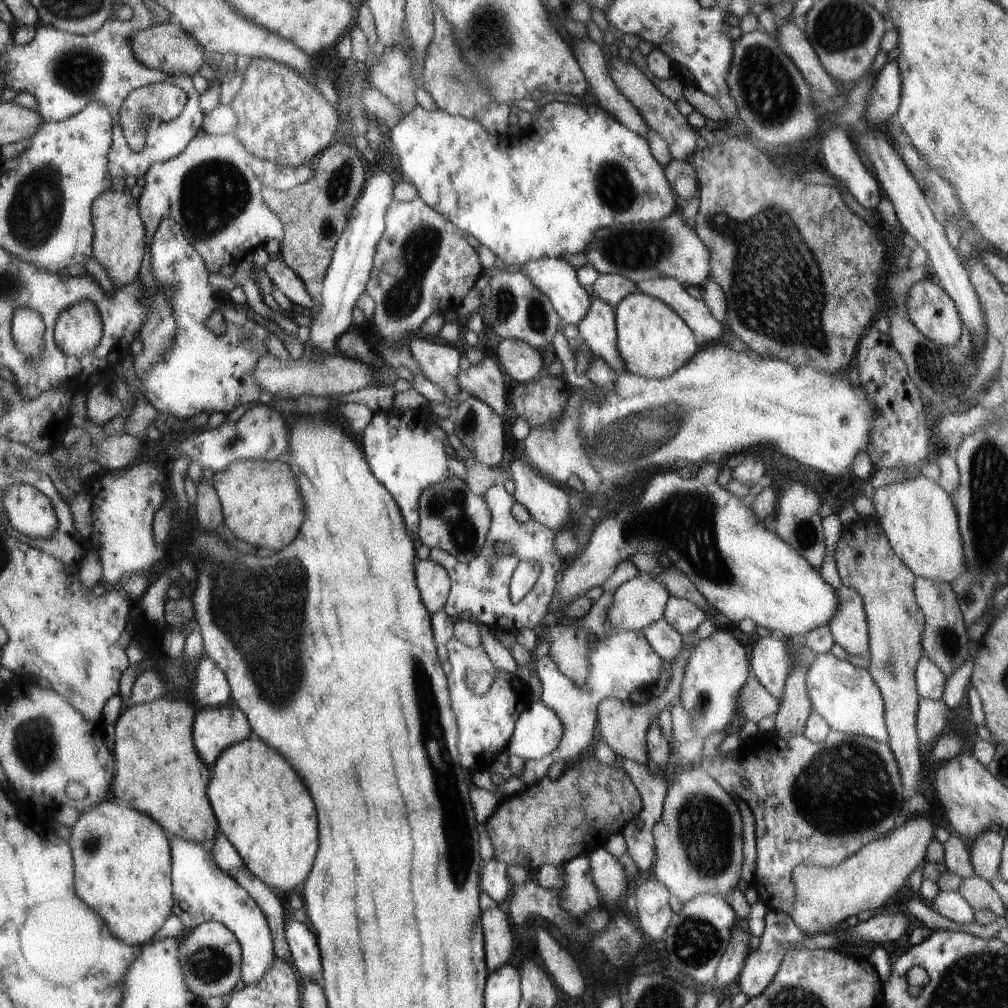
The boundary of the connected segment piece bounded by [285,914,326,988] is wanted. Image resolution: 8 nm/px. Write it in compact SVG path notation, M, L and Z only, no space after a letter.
M286 914L285 927L288 942L291 943L293 959L297 968L302 972L302 976L318 981L326 988L322 950L320 950L318 936L312 932L312 928L308 924L298 922L290 914Z

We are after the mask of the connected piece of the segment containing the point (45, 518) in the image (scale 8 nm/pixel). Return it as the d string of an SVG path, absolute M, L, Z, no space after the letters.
M22 483L11 487L5 499L6 514L18 532L34 538L52 538L59 531L59 516L52 499L38 486Z

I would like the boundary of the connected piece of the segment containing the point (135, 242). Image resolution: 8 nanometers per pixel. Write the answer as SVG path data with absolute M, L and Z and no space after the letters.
M114 188L96 199L93 220L95 222L95 258L104 266L114 285L124 287L140 278L147 255L147 226L141 212L141 199L136 199L129 191Z

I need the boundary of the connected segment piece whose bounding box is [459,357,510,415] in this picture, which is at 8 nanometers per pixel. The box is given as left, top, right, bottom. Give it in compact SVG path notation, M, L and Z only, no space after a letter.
M487 357L479 365L460 371L459 385L502 415L510 400L503 371L502 365L498 366L492 358Z

